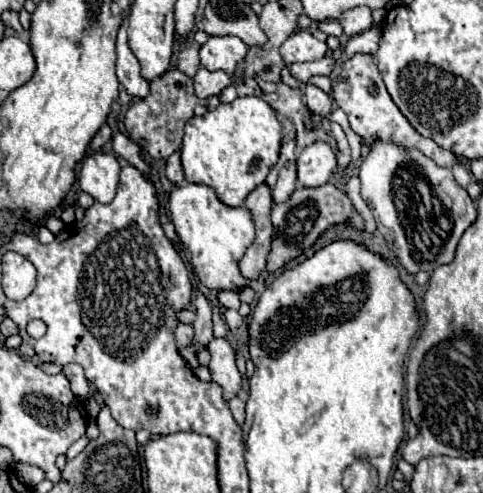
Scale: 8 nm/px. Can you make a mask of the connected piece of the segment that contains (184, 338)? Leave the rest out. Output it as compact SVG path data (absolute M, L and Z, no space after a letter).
M179 324L179 326L177 326L177 330L175 330L175 340L177 340L177 346L179 346L179 350L181 350L181 348L187 348L187 346L191 346L191 344L193 344L193 336L195 336L195 332L193 332L193 326Z

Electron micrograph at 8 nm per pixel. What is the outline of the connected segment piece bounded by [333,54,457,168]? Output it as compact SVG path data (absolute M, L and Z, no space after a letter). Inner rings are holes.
M355 54L353 58L345 60L345 64L341 66L341 72L339 72L339 76L337 76L335 84L333 84L333 98L335 98L337 106L345 110L351 128L363 138L363 142L371 144L375 138L383 138L383 140L403 144L407 148L417 148L425 156L433 158L443 168L451 168L453 164L457 164L457 158L455 158L453 152L443 150L433 140L421 136L409 124L409 120L399 112L399 108L391 100L389 92L385 90L383 78L381 78L381 74L377 70L377 64L375 64L375 58L371 54Z

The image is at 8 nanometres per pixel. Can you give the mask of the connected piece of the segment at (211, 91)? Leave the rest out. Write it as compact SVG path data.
M201 66L197 70L197 74L193 76L193 82L195 82L195 94L199 98L209 98L209 96L221 94L221 90L231 84L231 78L221 70L211 72L211 70Z

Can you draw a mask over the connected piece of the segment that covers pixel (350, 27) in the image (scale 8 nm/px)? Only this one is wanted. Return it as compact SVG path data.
M357 6L357 8L351 8L347 10L343 16L341 16L341 26L345 30L347 36L355 36L355 34L361 34L365 30L369 30L373 26L373 18L371 18L371 10L367 6Z

